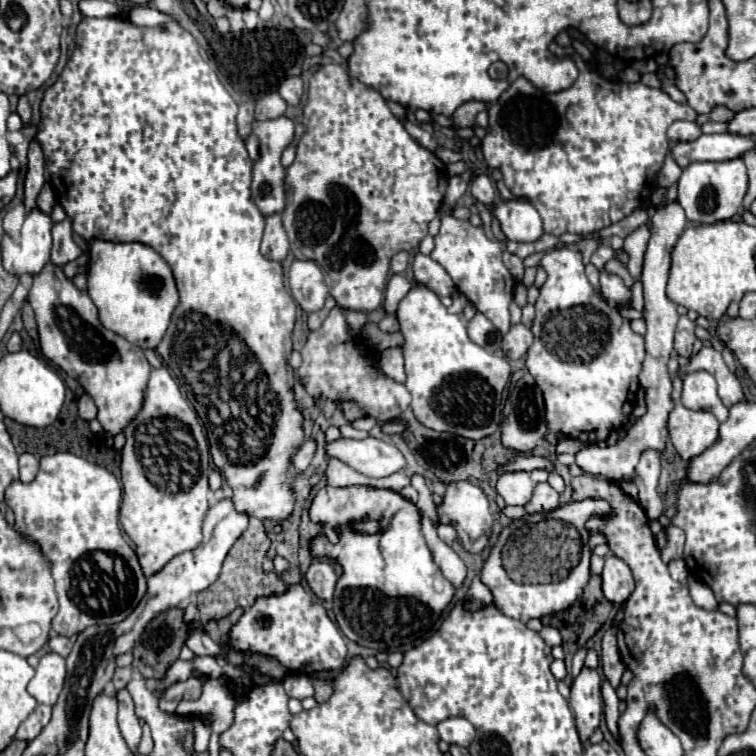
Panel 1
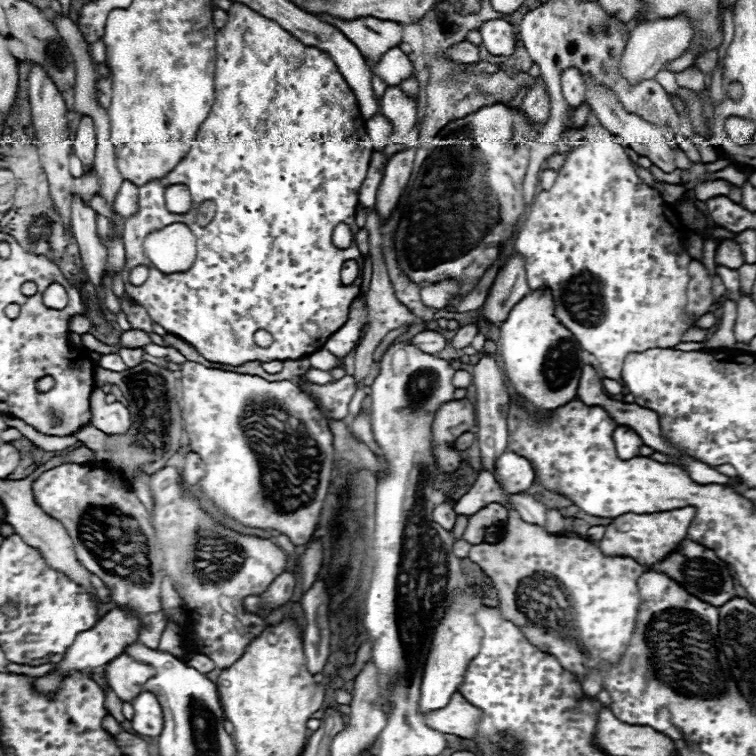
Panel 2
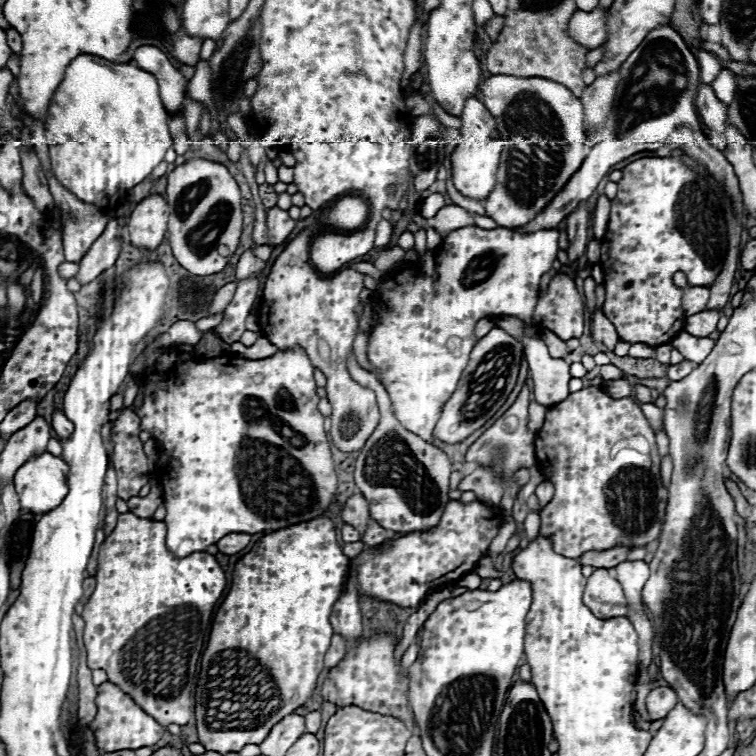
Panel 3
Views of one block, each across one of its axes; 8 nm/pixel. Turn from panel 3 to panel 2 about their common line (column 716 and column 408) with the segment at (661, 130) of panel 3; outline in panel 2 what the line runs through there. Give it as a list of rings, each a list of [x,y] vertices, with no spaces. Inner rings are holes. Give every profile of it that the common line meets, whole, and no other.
[[[416,148],[396,152],[386,164],[386,170],[384,170],[378,194],[376,194],[376,208],[378,208],[378,214],[384,222],[396,210],[400,196],[402,196],[408,180],[410,180],[414,152],[416,152]]]

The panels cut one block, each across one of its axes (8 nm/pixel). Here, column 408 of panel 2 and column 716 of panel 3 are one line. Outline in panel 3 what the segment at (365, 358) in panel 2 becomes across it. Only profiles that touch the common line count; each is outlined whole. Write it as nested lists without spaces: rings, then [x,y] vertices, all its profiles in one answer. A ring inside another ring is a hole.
[[[704,310],[702,314],[692,314],[686,320],[686,332],[698,338],[710,336],[716,330],[716,322],[722,316],[720,310]]]

